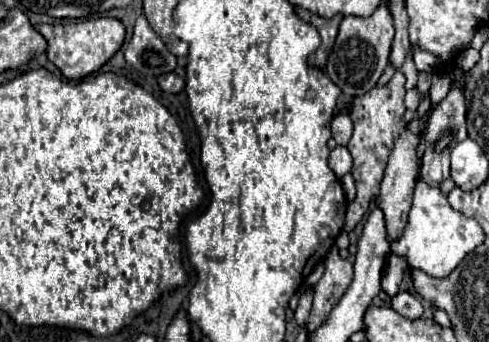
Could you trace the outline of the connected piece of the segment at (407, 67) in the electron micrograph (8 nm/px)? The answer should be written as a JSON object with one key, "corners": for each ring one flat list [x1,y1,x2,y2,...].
{"corners":[[411,48,411,52,409,52,409,56,407,56,407,60,403,63,400,70,406,76,405,88,406,90,410,90,417,86,418,82,418,71,415,67,413,60,411,60,411,56,413,56,413,52,415,52,415,48]]}

